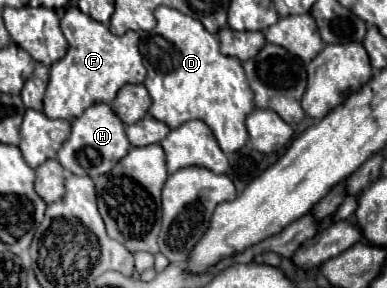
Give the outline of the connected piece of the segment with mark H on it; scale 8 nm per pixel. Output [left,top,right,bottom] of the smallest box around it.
[58,103,130,177]

